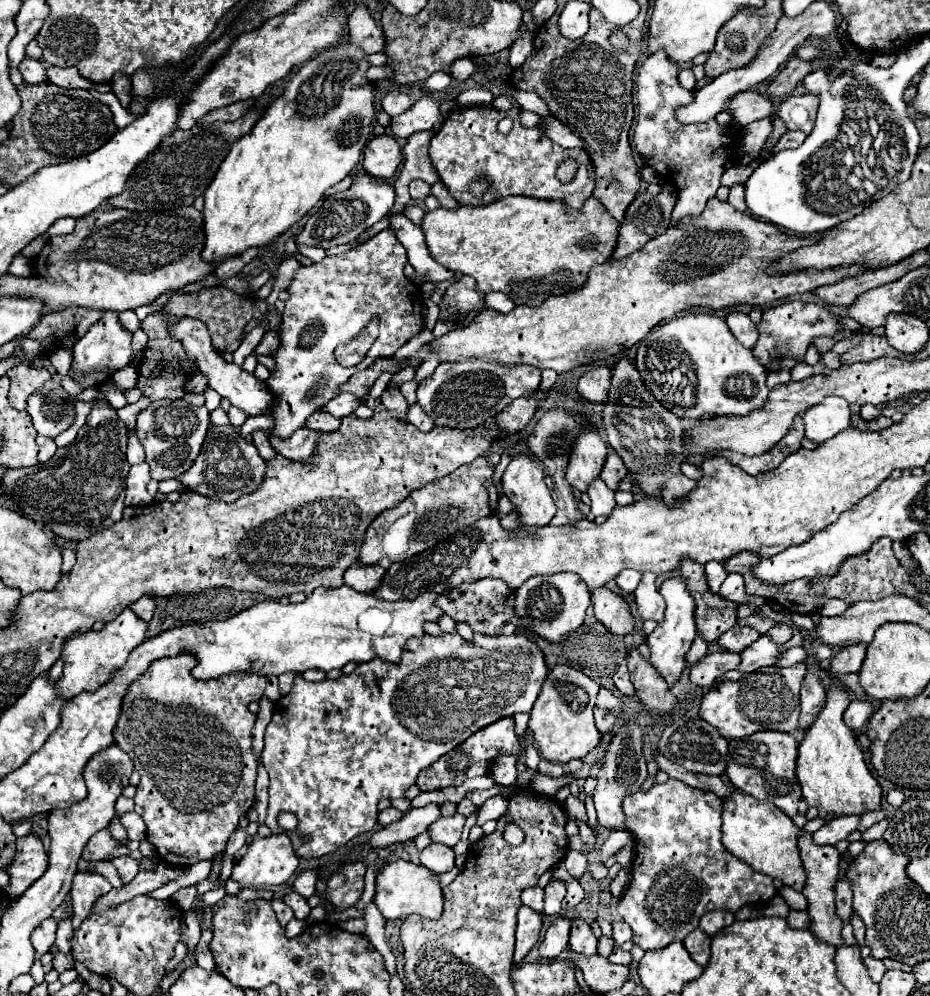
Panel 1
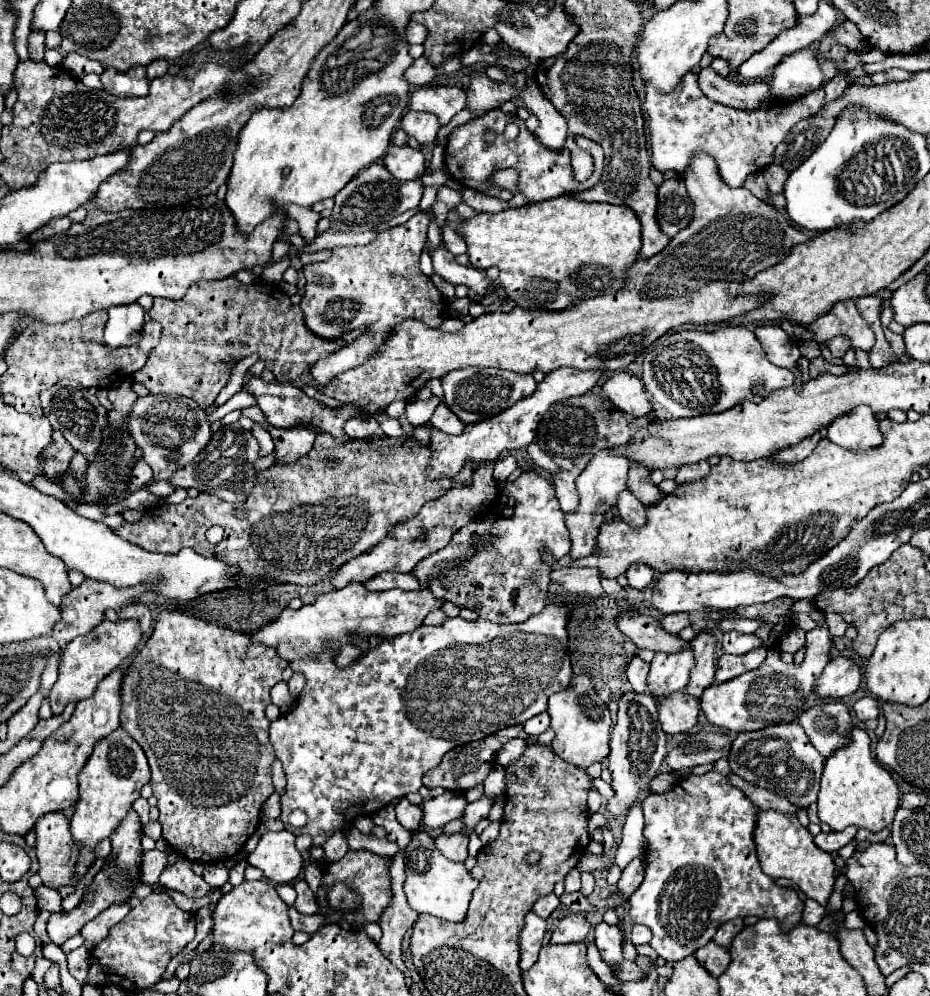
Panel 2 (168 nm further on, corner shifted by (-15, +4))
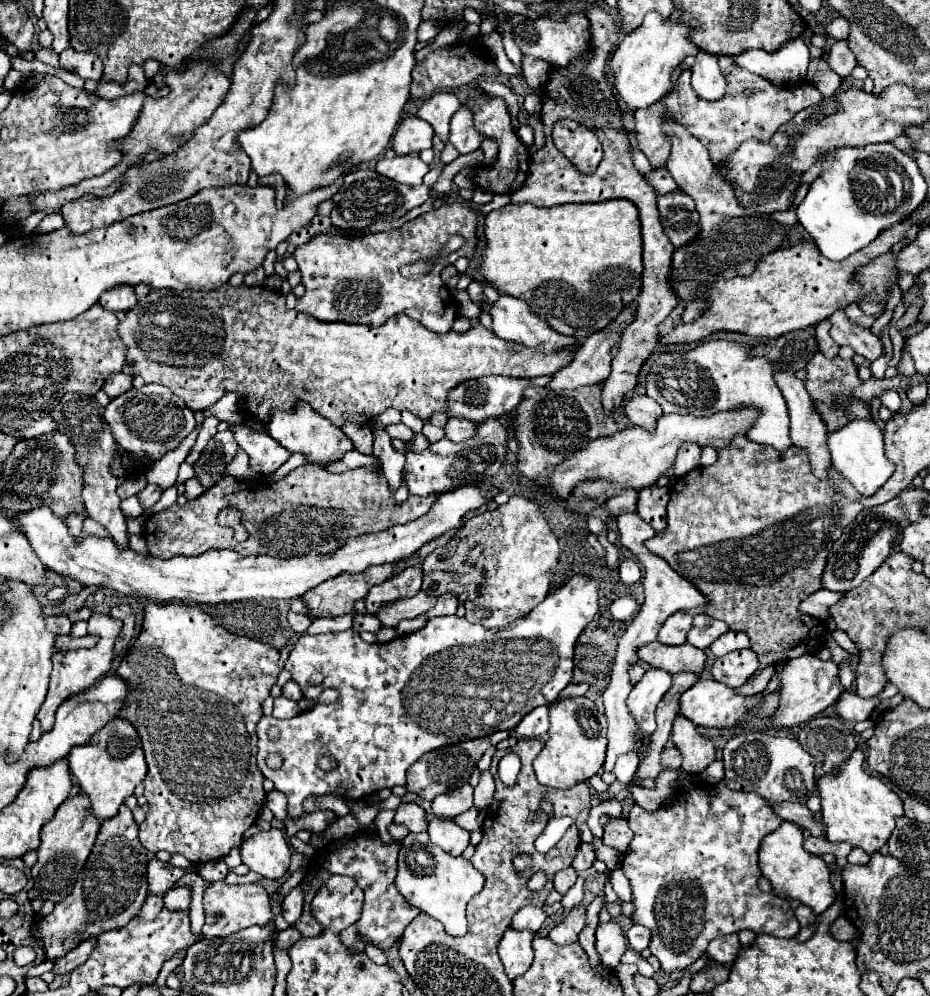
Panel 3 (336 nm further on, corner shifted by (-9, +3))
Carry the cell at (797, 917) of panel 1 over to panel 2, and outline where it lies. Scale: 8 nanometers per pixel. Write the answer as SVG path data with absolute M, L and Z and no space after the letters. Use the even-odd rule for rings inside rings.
M807 899L807 901L805 901L805 907L803 907L803 923L805 923L805 925L817 927L825 915L827 915L827 909L825 909L823 905L819 905L819 903L813 901L813 899Z

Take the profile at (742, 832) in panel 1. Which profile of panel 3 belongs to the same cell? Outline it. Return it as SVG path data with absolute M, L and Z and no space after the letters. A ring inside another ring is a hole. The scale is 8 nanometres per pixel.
M783 822L775 832L765 836L759 850L759 866L763 876L773 884L775 892L785 892L789 898L799 900L817 916L823 914L835 900L835 892L829 882L829 866L821 860L821 856L813 856L803 850L803 832L793 822Z

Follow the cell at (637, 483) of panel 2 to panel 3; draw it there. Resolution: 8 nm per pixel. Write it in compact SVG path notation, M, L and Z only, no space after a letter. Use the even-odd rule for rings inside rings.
M649 486L639 490L637 514L655 528L655 532L665 530L665 516L667 516L667 502L669 502L669 488Z

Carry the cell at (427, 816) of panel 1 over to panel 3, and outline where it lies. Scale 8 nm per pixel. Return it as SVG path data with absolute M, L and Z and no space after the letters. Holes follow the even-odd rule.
M465 784L459 790L453 790L449 794L441 794L431 804L433 814L437 818L455 818L455 816L467 812L471 806L473 806L473 788L471 788L471 784Z

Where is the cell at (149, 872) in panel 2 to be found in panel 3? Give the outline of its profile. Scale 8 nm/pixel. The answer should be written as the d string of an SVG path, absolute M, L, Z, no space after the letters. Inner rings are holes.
M157 858L155 860L149 860L149 866L147 866L147 882L149 882L149 890L153 894L163 896L183 876L185 876L185 870L183 868L175 868L175 866L165 864L165 862L157 860Z

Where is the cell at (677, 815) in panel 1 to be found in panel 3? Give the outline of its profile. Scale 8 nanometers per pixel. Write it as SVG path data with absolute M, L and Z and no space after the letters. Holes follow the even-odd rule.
M725 782L715 784L713 792L693 788L653 814L641 806L631 808L629 826L635 836L623 856L621 870L633 888L635 922L653 930L649 950L659 958L663 972L671 974L691 966L715 936L751 930L793 938L799 932L789 902L777 894L761 892L757 886L761 840L781 822L781 816L761 796L729 790Z

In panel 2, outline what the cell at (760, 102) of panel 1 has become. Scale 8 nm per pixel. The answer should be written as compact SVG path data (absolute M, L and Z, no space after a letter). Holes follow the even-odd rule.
M711 67L699 71L699 87L701 91L713 99L715 103L729 105L735 109L755 109L771 99L771 89L765 81L749 81L749 83L733 83L725 77L719 77Z

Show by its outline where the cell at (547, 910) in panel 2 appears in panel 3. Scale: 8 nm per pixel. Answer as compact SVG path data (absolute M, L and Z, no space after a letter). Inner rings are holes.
M525 906L521 908L513 920L511 920L511 928L515 930L531 930L531 932L537 932L545 922L545 914L541 908L537 906Z

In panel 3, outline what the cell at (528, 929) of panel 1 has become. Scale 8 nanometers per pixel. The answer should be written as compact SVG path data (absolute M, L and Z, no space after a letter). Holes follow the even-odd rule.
M509 928L501 942L499 942L499 956L501 962L505 966L505 974L509 980L515 980L519 976L523 976L523 972L531 966L533 962L533 948L531 948L531 940L533 940L533 932L525 930L513 930Z

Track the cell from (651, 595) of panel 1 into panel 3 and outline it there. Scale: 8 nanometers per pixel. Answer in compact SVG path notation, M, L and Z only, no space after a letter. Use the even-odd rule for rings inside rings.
M675 612L665 620L665 624L659 630L657 642L667 646L681 646L687 642L687 632L691 628L691 614L689 612Z

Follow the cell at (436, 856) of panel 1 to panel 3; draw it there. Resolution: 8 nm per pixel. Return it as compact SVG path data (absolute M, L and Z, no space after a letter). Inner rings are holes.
M433 818L429 822L429 838L433 844L449 852L451 856L461 856L463 850L469 846L469 832L457 826L449 818Z

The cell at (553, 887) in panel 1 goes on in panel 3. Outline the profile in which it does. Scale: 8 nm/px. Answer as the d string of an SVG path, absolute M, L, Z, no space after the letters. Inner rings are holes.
M565 868L555 874L555 890L559 894L565 894L575 884L575 880L577 880L577 872L573 868Z

